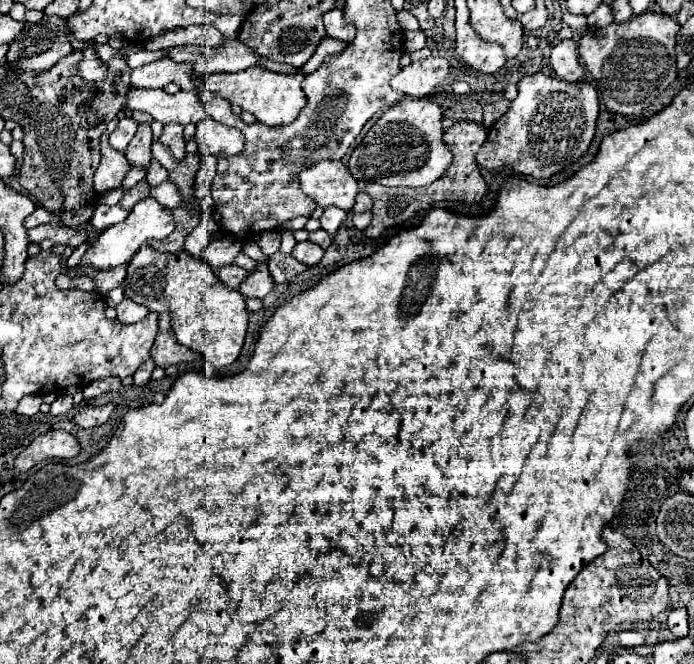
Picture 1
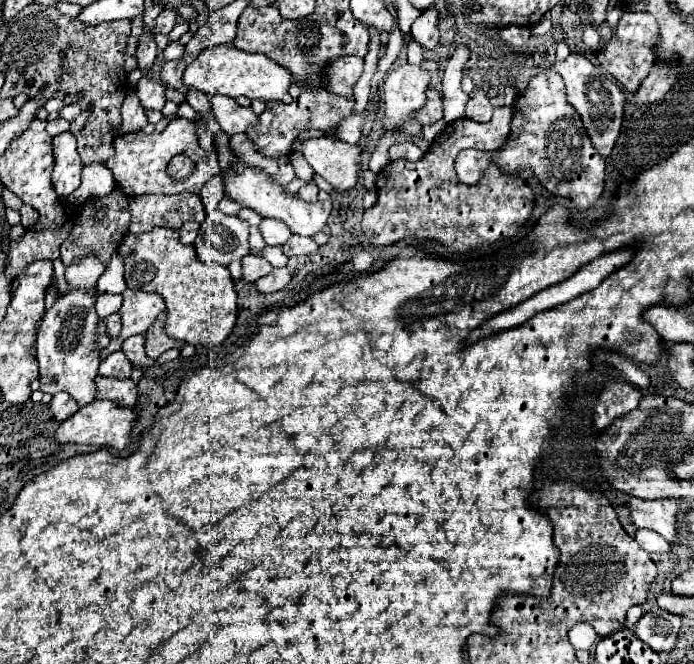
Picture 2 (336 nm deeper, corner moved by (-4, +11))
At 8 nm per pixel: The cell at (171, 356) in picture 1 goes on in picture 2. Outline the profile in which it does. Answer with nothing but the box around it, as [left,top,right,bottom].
[145,313,183,359]

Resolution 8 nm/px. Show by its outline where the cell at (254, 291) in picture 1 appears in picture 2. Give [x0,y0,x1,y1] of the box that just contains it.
[255,267,291,293]

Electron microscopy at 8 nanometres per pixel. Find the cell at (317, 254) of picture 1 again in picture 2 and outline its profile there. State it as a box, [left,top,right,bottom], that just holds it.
[259,219,293,245]

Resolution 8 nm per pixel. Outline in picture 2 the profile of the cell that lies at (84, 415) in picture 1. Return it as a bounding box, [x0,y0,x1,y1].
[95,375,137,407]

